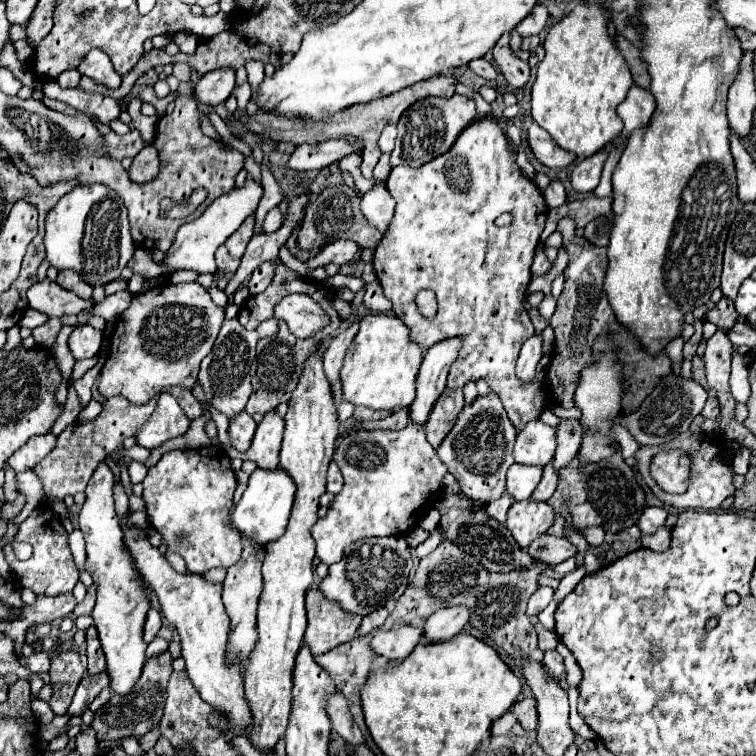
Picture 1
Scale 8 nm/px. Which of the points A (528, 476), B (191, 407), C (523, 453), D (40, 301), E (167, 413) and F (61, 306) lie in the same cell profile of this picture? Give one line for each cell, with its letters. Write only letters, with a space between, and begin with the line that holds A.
A
B
C
D F
E

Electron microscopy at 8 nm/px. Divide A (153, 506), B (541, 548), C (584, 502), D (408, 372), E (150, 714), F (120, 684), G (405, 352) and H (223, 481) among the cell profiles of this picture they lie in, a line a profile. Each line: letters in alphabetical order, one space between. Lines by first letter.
A H
B
C
D G
E
F

